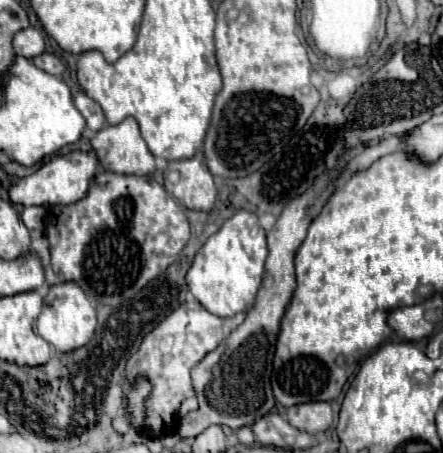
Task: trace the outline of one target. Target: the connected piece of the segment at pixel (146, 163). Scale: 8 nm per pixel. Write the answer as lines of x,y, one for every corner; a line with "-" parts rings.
125,118
119,124
101,128
93,136
91,146
97,150
97,156
109,164
111,172
145,176
155,170
155,158
141,138
135,118

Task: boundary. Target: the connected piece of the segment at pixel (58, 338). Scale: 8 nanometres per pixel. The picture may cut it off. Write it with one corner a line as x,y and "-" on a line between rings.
59,282
49,286
47,296
43,298
43,310
37,318
37,332
53,344
59,352
69,352
73,348
79,348
81,344
87,344
95,330
95,308
81,292
81,286
77,282

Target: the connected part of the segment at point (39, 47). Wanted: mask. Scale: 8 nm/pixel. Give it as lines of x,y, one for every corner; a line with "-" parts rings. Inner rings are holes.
33,26
21,30
15,34
13,38
13,48
15,48
15,54
17,56
23,56
23,58
35,58
39,54
45,52
45,40
43,40
43,34
39,30
35,30

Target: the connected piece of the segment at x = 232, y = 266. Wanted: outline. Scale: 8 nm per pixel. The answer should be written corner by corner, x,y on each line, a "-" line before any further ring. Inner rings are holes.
237,210
197,250
185,280
193,296
209,312
217,316
235,316
237,312
247,310
253,304
261,284
265,258
267,258
267,240
265,240
265,230
259,226
257,214
249,210

